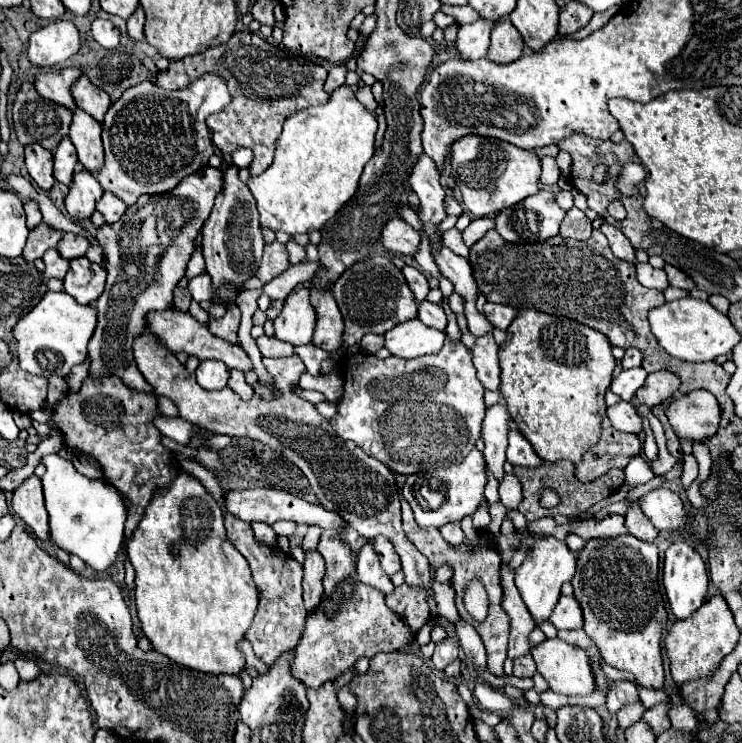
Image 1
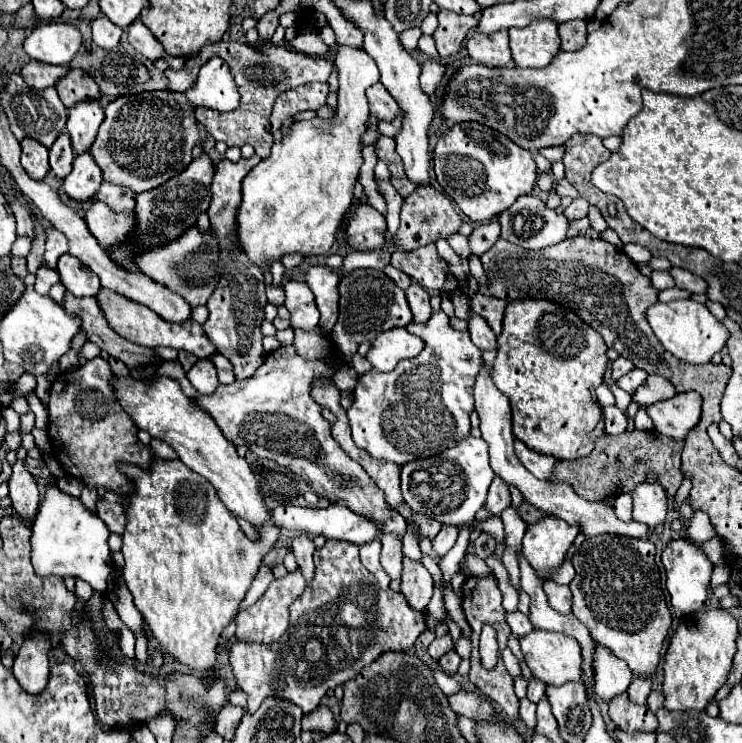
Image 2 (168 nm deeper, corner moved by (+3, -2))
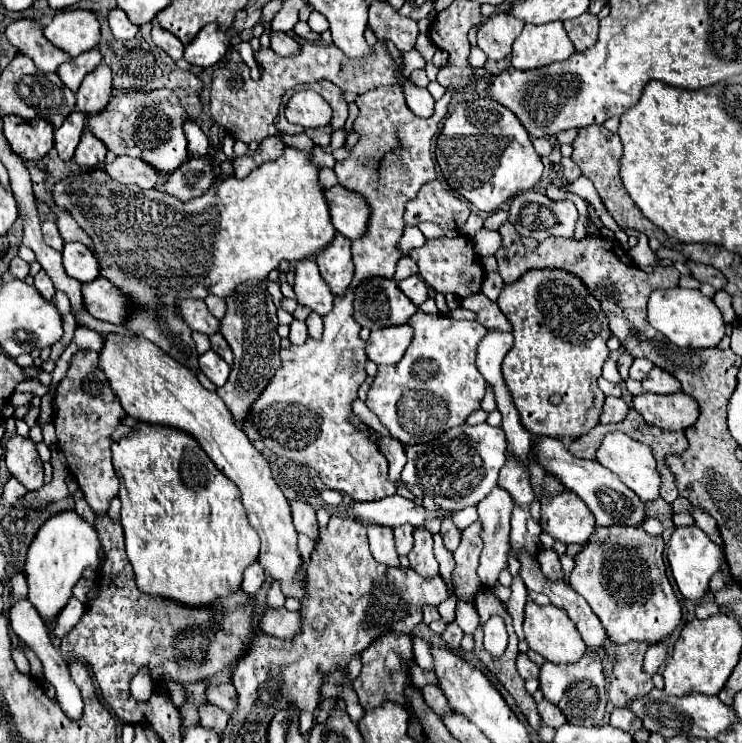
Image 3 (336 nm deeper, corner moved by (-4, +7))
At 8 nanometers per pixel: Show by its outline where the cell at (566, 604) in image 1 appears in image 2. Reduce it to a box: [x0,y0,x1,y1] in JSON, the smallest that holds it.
[544,580,572,614]

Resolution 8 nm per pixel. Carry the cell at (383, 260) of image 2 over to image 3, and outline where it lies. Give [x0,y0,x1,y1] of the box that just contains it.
[397,227,425,255]

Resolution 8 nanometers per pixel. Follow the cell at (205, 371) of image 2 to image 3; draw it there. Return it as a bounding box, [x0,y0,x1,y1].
[199,351,229,387]

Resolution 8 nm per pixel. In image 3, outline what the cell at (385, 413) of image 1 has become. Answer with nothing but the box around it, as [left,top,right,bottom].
[365,311,487,447]

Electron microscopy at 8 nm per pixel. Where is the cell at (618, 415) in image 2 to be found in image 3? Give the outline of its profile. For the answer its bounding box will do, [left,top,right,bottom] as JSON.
[601,397,629,423]

